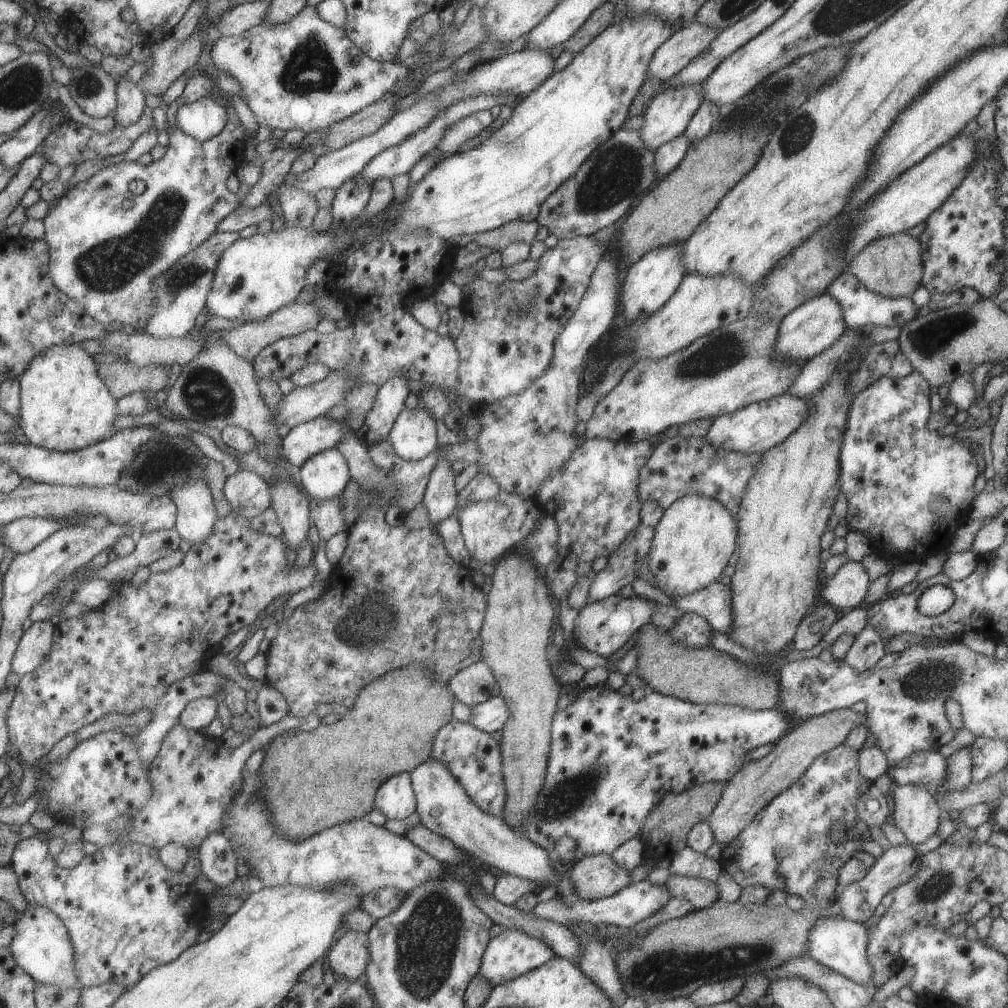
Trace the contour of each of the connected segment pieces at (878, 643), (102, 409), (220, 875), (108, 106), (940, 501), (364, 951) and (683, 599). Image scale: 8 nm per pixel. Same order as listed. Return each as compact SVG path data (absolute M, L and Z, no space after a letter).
M865 625L863 630L853 637L842 661L855 672L860 673L864 670L870 670L884 654L882 640L877 630Z
M78 344L49 348L34 356L18 378L18 421L29 444L54 451L78 451L112 435L111 425L118 416L116 400L99 378L97 365L95 357Z
M222 832L208 834L194 851L203 876L215 886L225 887L238 876L237 856Z
M99 64L71 69L73 80L67 85L73 102L87 115L101 118L116 107L116 81Z
M915 370L903 378L890 379L881 377L873 384L870 384L862 391L855 393L850 401L846 412L845 428L842 432L842 441L839 447L839 476L840 476L840 492L845 495L848 502L846 520L848 530L864 532L873 546L873 552L883 556L885 560L895 562L895 566L904 562L919 562L922 563L926 558L939 554L941 550L945 550L950 545L954 536L956 528L963 523L967 518L970 504L974 500L973 496L973 482L977 475L977 468L975 468L975 460L969 449L962 444L962 437L954 436L940 436L937 431L929 431L926 428L927 417L930 410L930 394L928 382Z
M346 930L341 938L333 943L331 950L327 951L324 958L324 966L328 967L335 977L356 979L364 973L369 960L367 933Z
M718 580L688 595L671 597L676 608L684 613L695 613L705 619L712 630L727 634L732 621L731 590Z

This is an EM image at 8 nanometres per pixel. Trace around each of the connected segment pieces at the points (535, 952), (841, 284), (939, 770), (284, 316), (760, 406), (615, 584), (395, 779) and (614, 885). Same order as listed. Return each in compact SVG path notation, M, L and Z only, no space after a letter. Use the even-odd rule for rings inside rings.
M501 928L496 937L489 939L480 960L478 973L486 980L488 986L493 988L537 968L551 957L552 950L543 941L527 936L521 931Z
M850 272L839 273L829 284L828 293L839 303L847 327L865 326L866 324L888 327L901 326L913 320L918 313L915 304L907 297L887 298L874 292L869 292Z
M938 750L912 752L892 767L888 764L885 772L898 785L918 784L932 794L945 778L945 773L945 758Z
M289 303L275 312L272 312L264 320L249 321L244 325L238 326L229 331L219 331L218 337L231 348L235 354L238 354L243 360L255 362L258 352L268 344L275 342L281 337L290 337L298 335L305 331L314 330L317 322L321 320L321 312L314 303Z
M785 391L779 396L745 405L736 411L715 417L706 432L705 438L715 447L737 452L763 453L776 444L782 443L789 434L797 430L807 418L808 400L793 396Z
M641 522L631 529L625 540L608 556L605 567L595 573L588 591L588 602L617 594L623 586L638 577L653 535L654 528Z
M399 773L389 777L385 782L382 782L374 794L374 808L377 808L383 813L386 819L396 818L401 820L407 818L409 814L415 812L416 800L412 789L410 773Z
M605 853L583 855L574 859L569 870L576 898L582 901L602 899L629 884L629 871L617 866Z

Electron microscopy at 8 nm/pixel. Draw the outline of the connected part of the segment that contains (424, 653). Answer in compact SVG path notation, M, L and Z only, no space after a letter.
M367 507L365 510L362 510L360 512L360 515L357 515L357 518L354 520L354 523L347 528L346 531L346 547L343 551L343 554L341 554L341 558L331 566L330 573L328 575L327 584L328 586L325 588L324 592L319 595L316 599L307 601L306 603L299 605L296 609L293 610L293 613L288 618L277 618L273 625L276 628L276 636L270 640L269 642L266 642L263 646L263 649L265 650L266 654L266 682L268 682L269 685L271 685L273 688L277 689L277 692L281 693L281 696L284 696L285 702L288 706L288 712L295 716L303 716L306 714L309 714L313 712L315 707L318 704L343 704L345 708L349 708L353 701L355 700L355 697L357 696L357 693L361 690L361 687L364 687L366 684L369 684L372 680L375 680L376 678L379 678L380 676L383 676L386 672L389 672L393 669L398 669L401 667L404 667L405 665L411 664L411 663L423 663L426 667L430 668L430 671L434 672L434 679L436 681L439 681L440 683L447 684L448 680L456 673L459 672L459 670L464 669L466 666L469 666L470 664L477 663L479 660L481 660L480 656L480 648L482 645L482 640L480 637L480 628L484 619L484 612L486 611L486 598L483 592L479 587L477 587L473 581L471 581L471 568L462 564L459 564L456 560L453 560L449 553L446 551L446 548L444 547L443 539L440 537L440 534L437 532L437 529L433 524L429 528L422 528L422 529L408 529L403 522L398 526L390 526L387 525L387 522L383 519L384 517L384 508L381 507Z

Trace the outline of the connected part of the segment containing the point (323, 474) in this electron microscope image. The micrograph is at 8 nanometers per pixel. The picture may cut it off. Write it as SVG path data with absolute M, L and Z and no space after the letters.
M335 447L310 456L299 466L301 488L315 501L339 497L349 481L347 463Z

